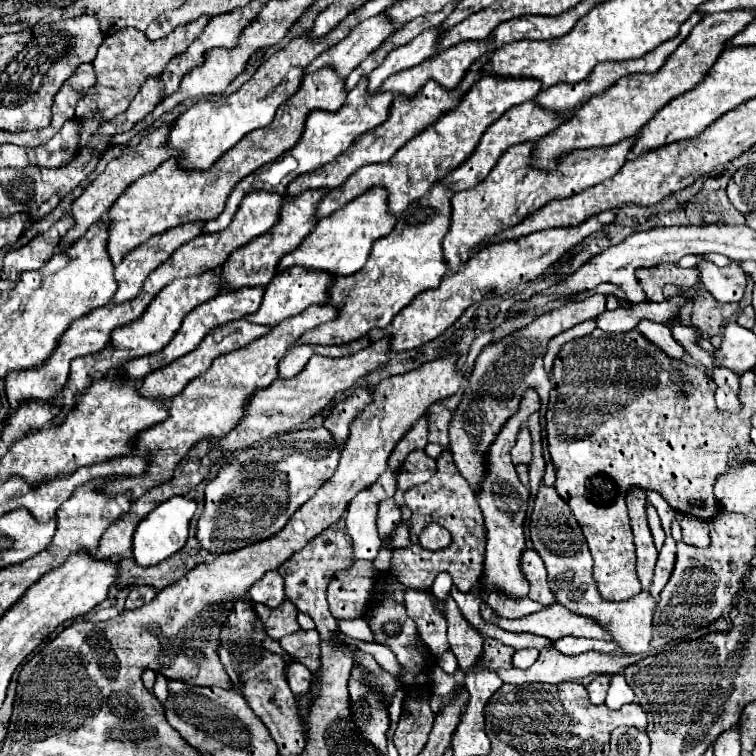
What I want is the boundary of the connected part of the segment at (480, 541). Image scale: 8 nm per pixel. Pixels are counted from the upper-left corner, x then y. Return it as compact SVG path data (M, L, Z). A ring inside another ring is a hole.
M444 451L436 463L438 463L438 469L432 475L432 479L428 481L428 487L418 485L418 487L412 487L404 495L406 505L412 509L409 532L413 544L393 551L390 566L392 575L382 577L380 583L376 583L376 587L382 589L382 593L394 597L396 601L402 601L402 595L408 587L430 587L434 583L436 575L442 571L450 573L454 585L462 593L468 593L480 581L480 575L482 575L482 563L484 563L486 553L486 528L480 507L476 503L476 497L474 497L468 481L456 469L450 451ZM428 523L438 523L450 531L450 535L452 535L450 547L446 547L444 551L432 552L418 544L419 533L422 533L422 529Z

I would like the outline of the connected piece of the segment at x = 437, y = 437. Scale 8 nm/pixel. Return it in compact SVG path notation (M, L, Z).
M436 403L428 409L428 419L430 419L430 433L428 433L429 443L438 443L448 447L448 426L452 418L452 412L443 403Z

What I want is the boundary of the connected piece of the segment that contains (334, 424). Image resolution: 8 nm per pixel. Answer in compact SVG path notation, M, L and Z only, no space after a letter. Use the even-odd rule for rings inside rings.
M356 389L352 397L348 397L344 403L338 403L332 409L328 419L324 421L324 427L332 429L332 435L338 443L346 443L350 435L350 423L354 421L356 413L364 409L366 403L370 403L370 399L372 399L372 389Z

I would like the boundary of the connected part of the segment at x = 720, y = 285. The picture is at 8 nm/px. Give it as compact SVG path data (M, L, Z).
M704 261L698 269L700 269L700 281L692 289L684 291L688 297L692 297L696 289L704 287L722 303L732 303L742 299L746 289L746 273L740 269L738 263L732 263L724 269L716 267L710 261Z

